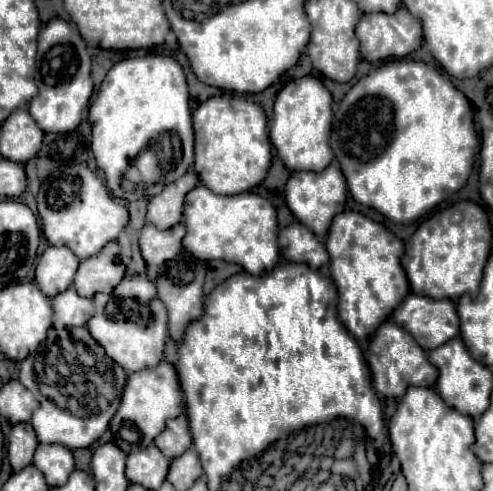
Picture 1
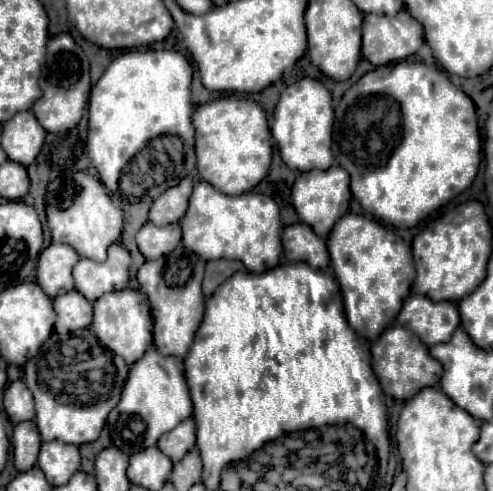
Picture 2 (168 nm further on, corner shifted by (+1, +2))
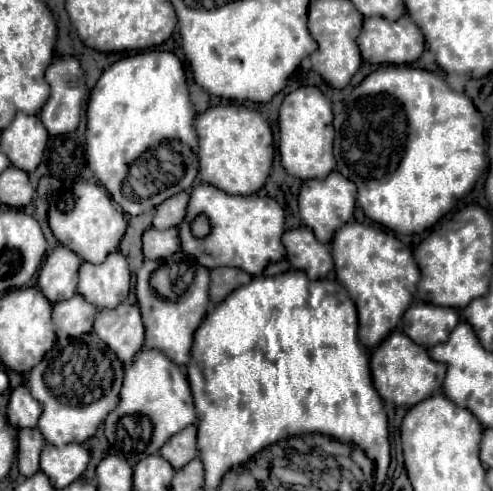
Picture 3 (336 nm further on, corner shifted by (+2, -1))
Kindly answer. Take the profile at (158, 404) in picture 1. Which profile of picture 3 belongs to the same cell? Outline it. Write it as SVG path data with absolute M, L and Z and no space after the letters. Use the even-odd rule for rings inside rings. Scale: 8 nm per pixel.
M143 348L125 372L119 404L105 420L105 436L113 454L121 454L131 464L137 464L141 458L159 452L173 434L195 422L197 414L185 372L159 350Z

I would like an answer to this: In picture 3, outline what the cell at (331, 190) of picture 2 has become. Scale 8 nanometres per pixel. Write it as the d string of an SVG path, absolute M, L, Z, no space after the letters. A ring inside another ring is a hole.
M331 172L323 180L313 178L313 180L303 182L303 186L299 190L299 214L301 214L301 220L313 230L313 234L317 236L319 242L323 242L323 244L331 242L335 230L353 218L355 190L357 190L355 184L339 172Z

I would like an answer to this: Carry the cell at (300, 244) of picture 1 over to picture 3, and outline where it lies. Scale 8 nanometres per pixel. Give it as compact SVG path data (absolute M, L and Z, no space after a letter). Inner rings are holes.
M295 228L283 234L283 246L287 250L287 260L293 268L303 270L309 280L325 278L333 268L331 252L325 244L317 242L309 228Z

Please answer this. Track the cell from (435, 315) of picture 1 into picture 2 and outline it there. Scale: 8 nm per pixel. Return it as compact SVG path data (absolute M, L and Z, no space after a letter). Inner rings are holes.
M410 295L404 301L396 323L418 335L424 345L436 345L450 339L460 325L460 315L458 307L450 301L434 303L422 295Z

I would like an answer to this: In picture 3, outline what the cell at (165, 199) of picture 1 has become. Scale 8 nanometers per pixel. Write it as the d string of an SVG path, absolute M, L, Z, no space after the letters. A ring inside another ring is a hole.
M187 192L175 194L173 198L167 198L165 202L161 202L161 206L157 206L153 216L153 228L167 230L167 228L179 226L187 214L187 202L189 202Z

